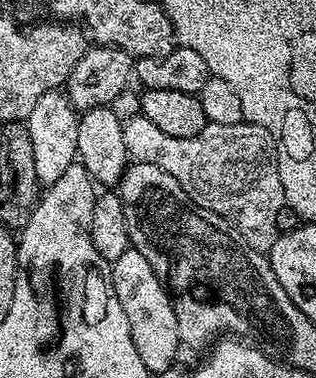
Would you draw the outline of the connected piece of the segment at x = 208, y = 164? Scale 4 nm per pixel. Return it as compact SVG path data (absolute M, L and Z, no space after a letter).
M138 115L123 123L124 146L131 161L160 166L164 174L172 174L176 182L204 210L220 214L252 246L252 250L269 253L280 235L278 219L284 212L284 197L278 150L268 130L249 122L220 126L207 122L204 130L192 138L172 138L164 134L148 118Z

